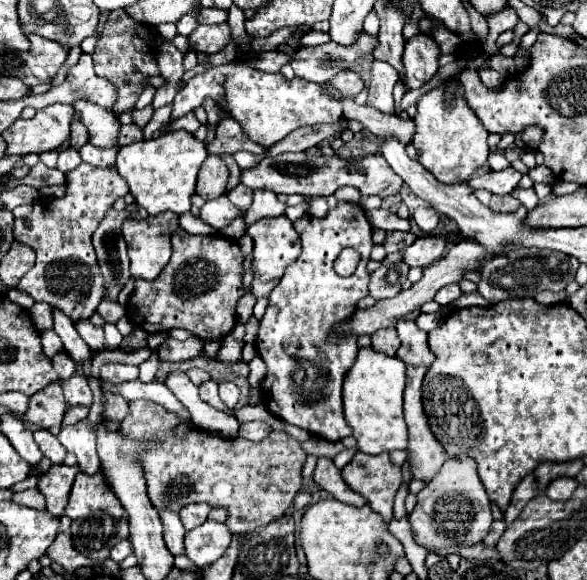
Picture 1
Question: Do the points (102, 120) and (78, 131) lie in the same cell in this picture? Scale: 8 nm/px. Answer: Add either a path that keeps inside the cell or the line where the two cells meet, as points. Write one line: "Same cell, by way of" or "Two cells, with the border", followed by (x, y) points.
Two cells, with the border (74, 110), (78, 110), (80, 112), (83, 124), (85, 124), (85, 126), (87, 127), (88, 135)

